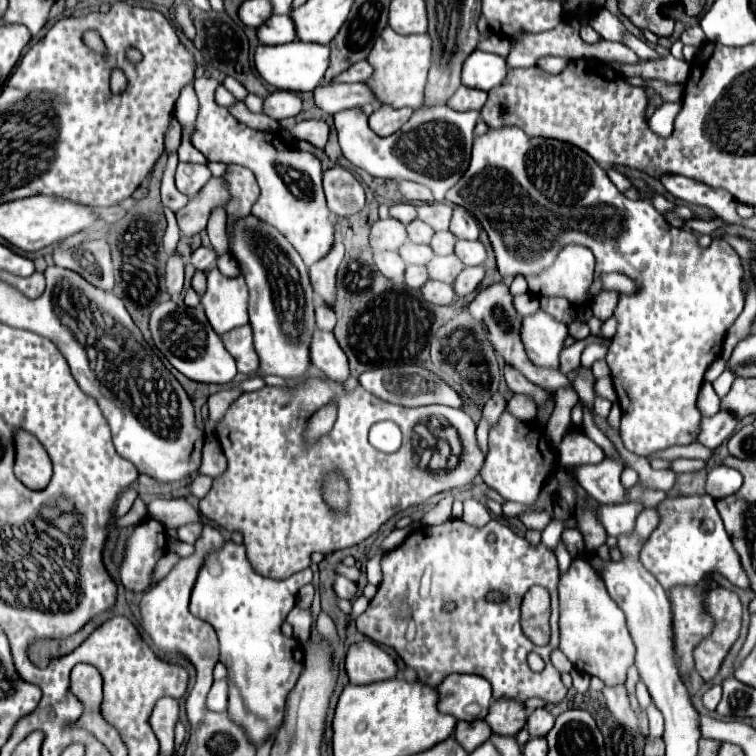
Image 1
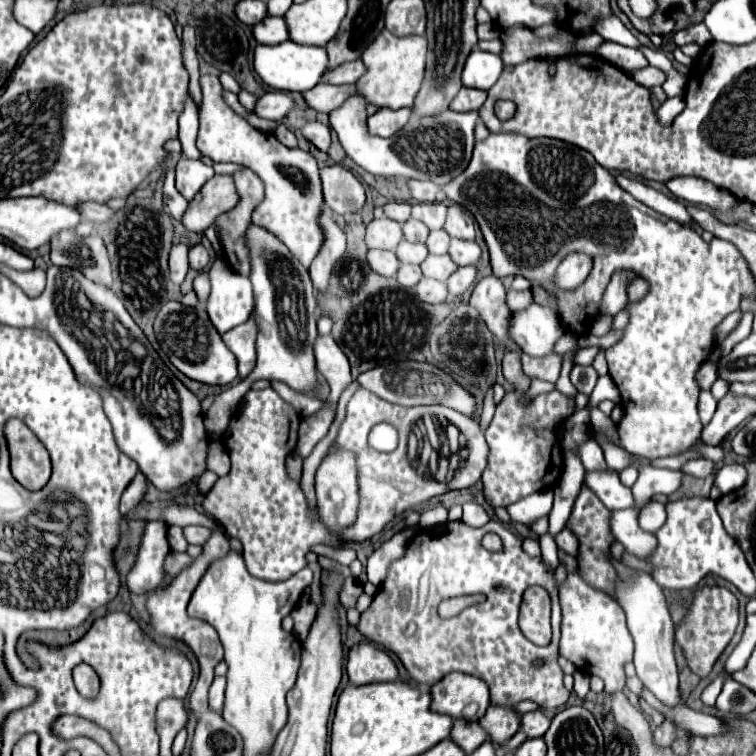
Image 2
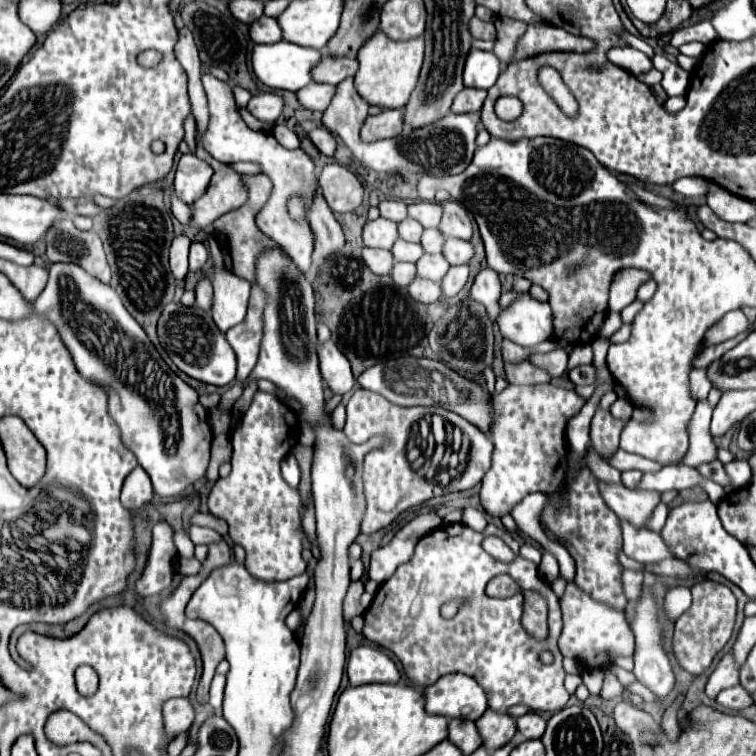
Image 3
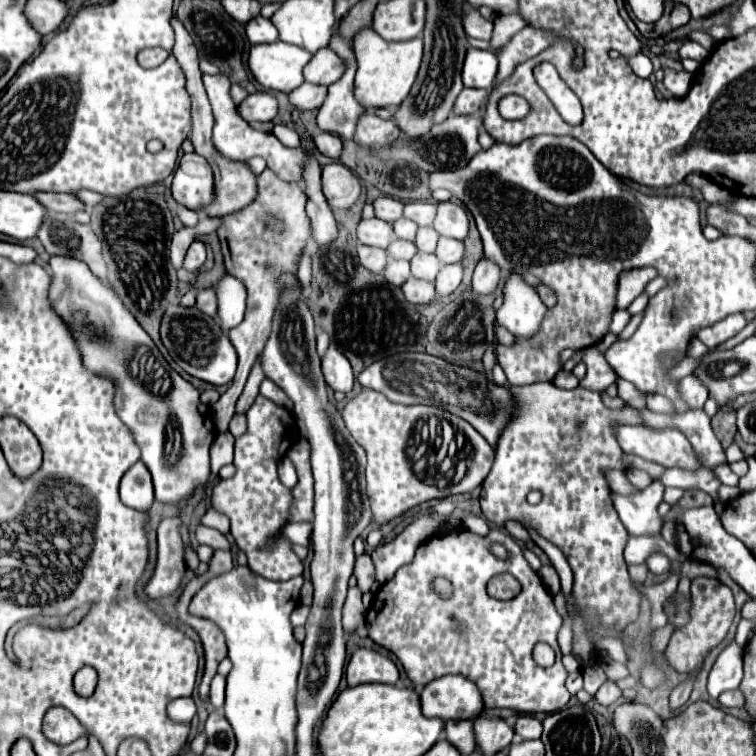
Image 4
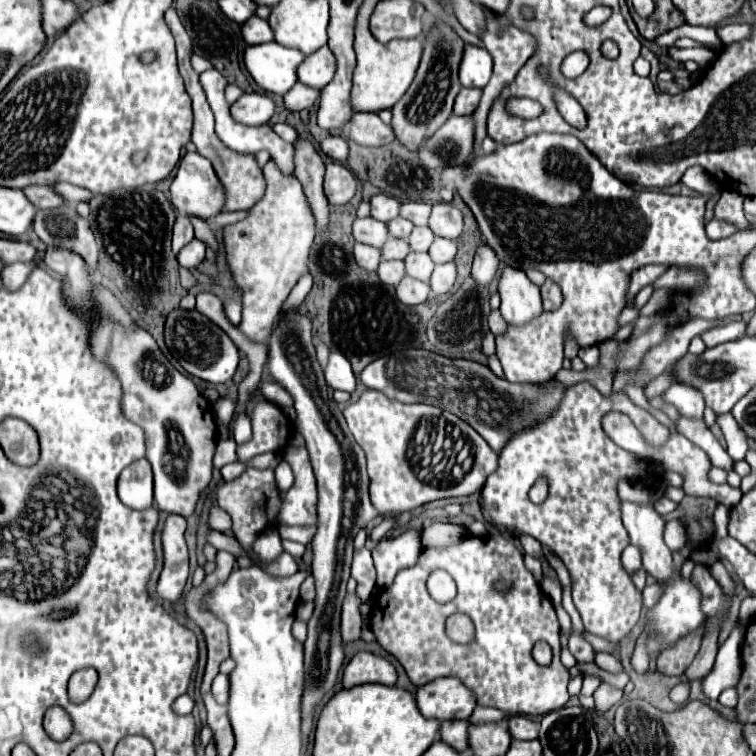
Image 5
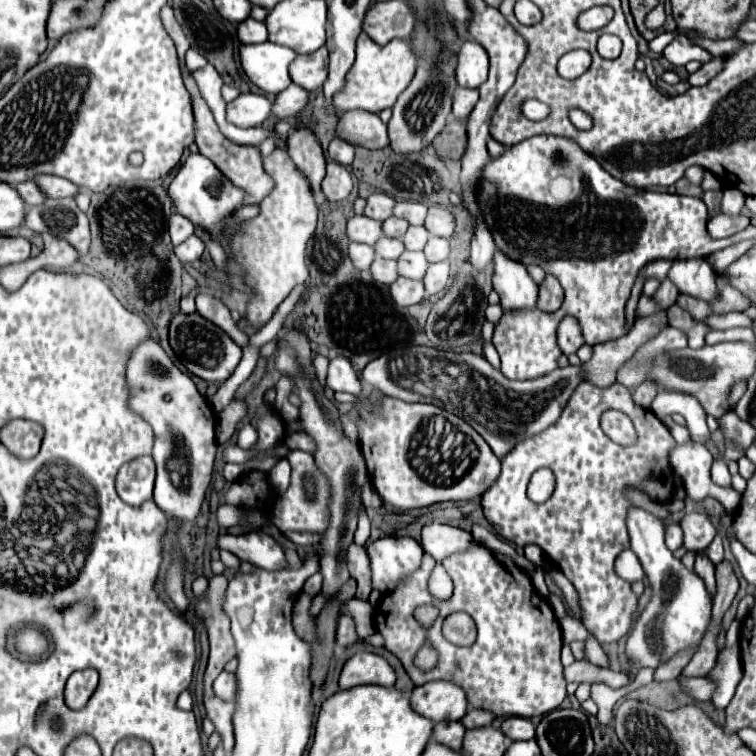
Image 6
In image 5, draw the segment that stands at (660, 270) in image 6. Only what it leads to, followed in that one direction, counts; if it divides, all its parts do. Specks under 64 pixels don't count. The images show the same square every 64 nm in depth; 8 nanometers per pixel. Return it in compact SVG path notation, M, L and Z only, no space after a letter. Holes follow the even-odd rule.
M647 265L643 268L637 269L630 277L630 285L626 300L631 299L632 294L637 294L644 286L652 284L656 281L665 271L664 265Z

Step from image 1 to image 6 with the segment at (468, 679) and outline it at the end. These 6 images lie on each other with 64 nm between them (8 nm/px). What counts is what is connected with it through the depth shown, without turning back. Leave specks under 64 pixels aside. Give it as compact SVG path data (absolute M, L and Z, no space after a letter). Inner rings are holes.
M444 680L416 686L410 694L410 706L416 714L430 718L432 722L460 720L468 710L464 690Z

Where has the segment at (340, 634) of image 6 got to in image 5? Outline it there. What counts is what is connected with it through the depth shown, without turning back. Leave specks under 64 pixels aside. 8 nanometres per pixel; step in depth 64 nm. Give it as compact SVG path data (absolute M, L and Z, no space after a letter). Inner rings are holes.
M346 594L344 604L342 604L342 642L354 642L360 638L362 632L362 620L358 612L360 600L356 594Z

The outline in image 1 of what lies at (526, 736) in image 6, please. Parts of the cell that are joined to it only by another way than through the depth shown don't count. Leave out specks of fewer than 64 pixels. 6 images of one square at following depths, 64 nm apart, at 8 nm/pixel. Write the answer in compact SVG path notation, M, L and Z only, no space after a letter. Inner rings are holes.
M546 708L534 710L534 712L528 716L528 720L526 720L526 728L528 728L528 734L530 734L532 738L536 738L536 736L546 736L548 730L552 728L552 724L554 724L554 716L552 716Z

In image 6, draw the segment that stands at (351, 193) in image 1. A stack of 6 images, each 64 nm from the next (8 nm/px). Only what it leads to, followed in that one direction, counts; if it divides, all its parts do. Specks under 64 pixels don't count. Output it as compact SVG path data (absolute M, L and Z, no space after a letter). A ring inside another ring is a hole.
M328 162L326 176L322 180L322 192L330 202L340 202L340 200L348 198L352 192L350 172L338 162Z

